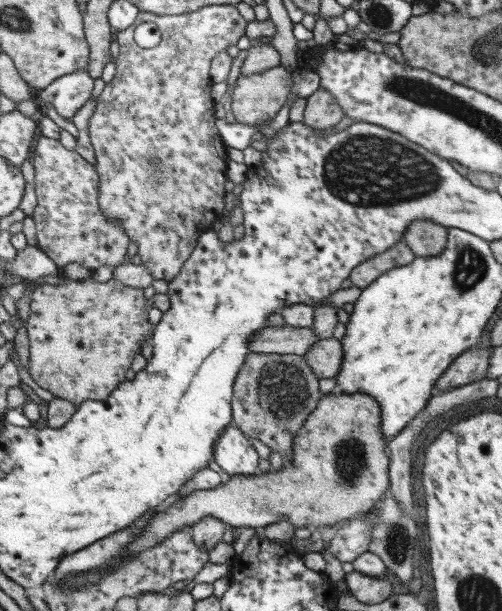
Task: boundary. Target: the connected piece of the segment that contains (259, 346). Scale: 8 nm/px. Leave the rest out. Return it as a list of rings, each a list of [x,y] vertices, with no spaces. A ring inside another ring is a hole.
[[[282,325],[262,328],[250,340],[250,352],[304,355],[318,341],[314,329]]]

